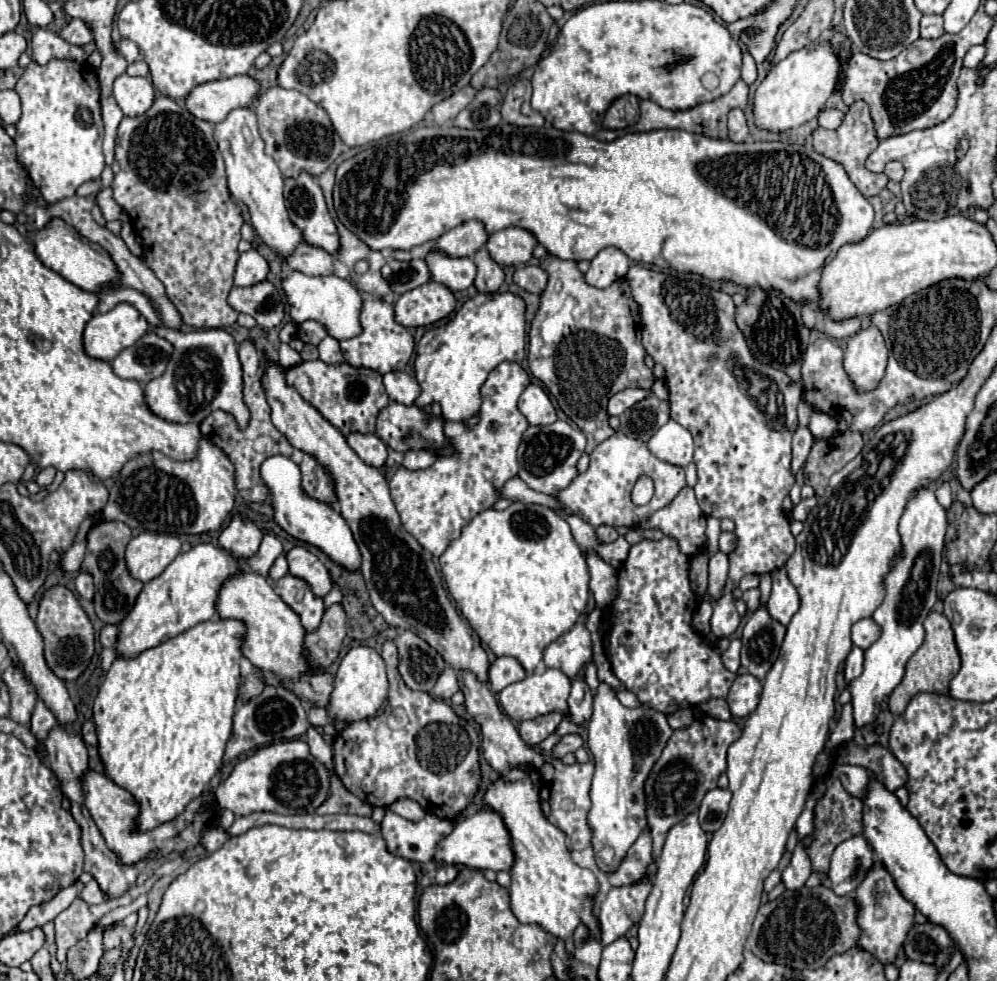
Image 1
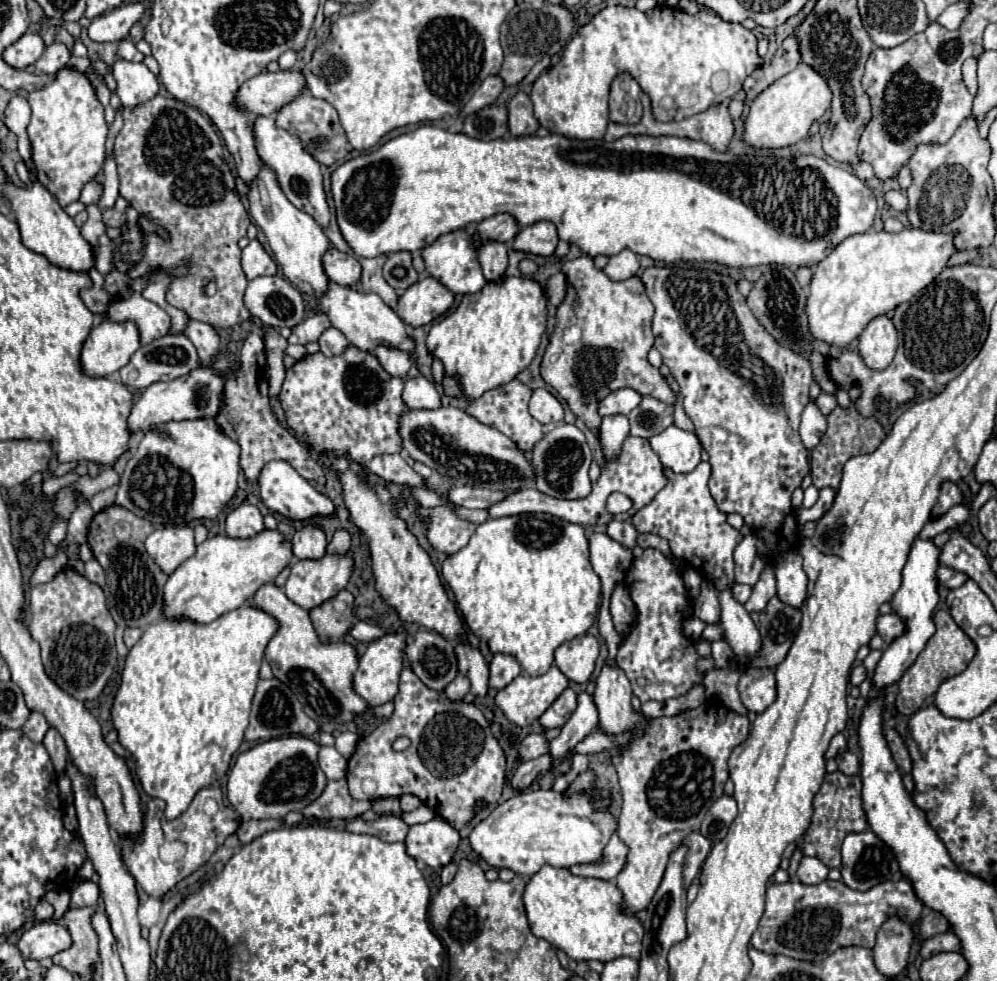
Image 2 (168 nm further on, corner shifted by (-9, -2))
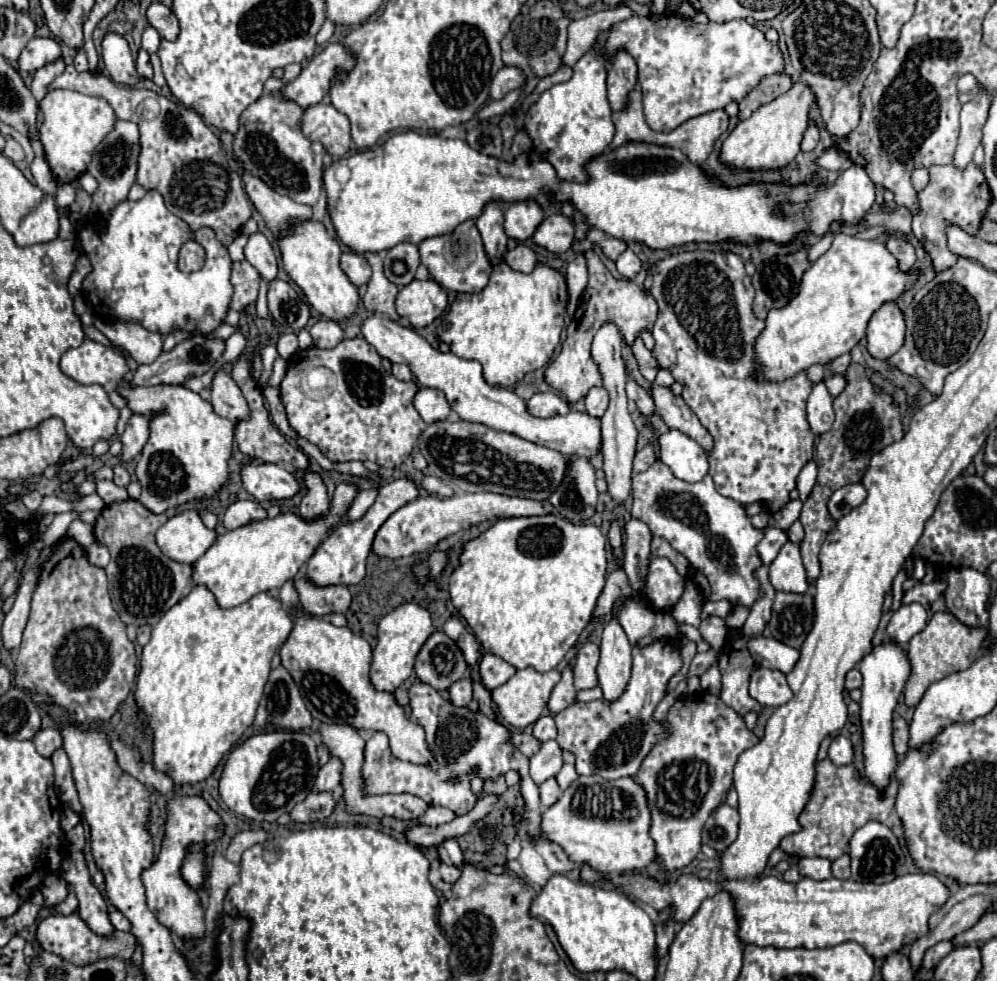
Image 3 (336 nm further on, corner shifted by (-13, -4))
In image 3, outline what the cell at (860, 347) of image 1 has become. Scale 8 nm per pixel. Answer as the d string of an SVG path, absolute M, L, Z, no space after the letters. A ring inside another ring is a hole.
M895 302L883 304L867 326L867 352L873 358L889 360L901 346L905 336L903 312Z

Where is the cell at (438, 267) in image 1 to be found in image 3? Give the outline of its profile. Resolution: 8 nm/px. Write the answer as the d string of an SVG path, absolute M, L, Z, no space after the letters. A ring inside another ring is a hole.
M467 220L467 222L459 224L447 236L437 236L437 238L423 240L419 244L419 254L421 254L421 262L429 270L431 278L435 282L439 282L447 290L477 294L489 282L491 264L487 262L487 256L485 256L485 250L483 250L483 242L479 238L479 232L475 230L475 222L473 220Z

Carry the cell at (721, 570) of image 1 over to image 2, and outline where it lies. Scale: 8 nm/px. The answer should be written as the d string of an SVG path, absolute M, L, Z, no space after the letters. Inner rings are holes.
M723 590L719 594L719 602L723 640L731 646L735 656L757 658L761 650L761 636L749 612L731 596L731 590Z

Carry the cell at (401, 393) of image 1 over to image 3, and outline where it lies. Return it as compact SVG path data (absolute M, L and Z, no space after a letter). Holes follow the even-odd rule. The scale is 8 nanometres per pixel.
M419 388L413 404L427 424L447 418L449 410L451 410L447 398L443 398L443 392L435 390L435 388Z

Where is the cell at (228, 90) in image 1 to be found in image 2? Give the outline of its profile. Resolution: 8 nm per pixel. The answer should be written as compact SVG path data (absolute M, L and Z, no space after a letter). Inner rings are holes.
M279 70L279 72L261 72L255 78L247 80L237 92L237 104L249 114L273 116L295 100L305 90L303 72Z

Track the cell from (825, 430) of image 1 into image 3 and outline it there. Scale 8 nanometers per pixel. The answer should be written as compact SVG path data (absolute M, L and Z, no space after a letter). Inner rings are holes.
M833 376L833 378L829 378L829 380L825 380L825 386L827 386L827 390L829 390L829 394L833 396L833 398L837 398L843 390L845 390L845 378L843 376Z

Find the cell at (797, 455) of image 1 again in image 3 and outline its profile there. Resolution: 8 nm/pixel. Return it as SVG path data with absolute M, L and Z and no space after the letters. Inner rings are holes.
M823 382L813 386L813 392L807 400L807 420L811 426L811 432L815 436L821 436L831 430L835 414L833 414L833 400L825 388Z

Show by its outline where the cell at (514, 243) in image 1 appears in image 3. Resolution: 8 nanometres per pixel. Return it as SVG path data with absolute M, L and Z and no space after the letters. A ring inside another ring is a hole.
M557 212L557 214L549 214L543 218L543 222L539 224L539 228L533 234L533 242L537 246L547 248L549 252L561 254L571 248L573 236L575 236L573 222L567 216Z

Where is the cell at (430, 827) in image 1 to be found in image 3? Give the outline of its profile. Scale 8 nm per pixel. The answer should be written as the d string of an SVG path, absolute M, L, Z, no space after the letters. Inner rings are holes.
M455 838L443 840L443 842L439 844L437 852L439 852L441 862L453 864L453 866L463 866L463 854L461 854L461 848L459 848L459 844L457 844Z

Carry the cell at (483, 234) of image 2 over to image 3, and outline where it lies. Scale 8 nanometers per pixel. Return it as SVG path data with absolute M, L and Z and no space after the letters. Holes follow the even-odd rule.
M519 202L509 204L505 208L505 234L513 240L527 240L533 236L535 228L541 224L545 212L535 202Z

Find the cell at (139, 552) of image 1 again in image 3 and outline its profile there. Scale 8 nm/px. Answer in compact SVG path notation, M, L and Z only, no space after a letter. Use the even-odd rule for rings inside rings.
M185 510L169 518L155 536L159 550L181 564L193 564L201 558L215 538L215 530L209 530L195 510Z

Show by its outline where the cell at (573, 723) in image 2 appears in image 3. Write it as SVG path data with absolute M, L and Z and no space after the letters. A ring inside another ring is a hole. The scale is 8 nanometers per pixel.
M547 740L541 744L539 752L531 756L529 774L537 786L541 786L545 780L555 778L563 766L563 750L557 744L557 740Z

